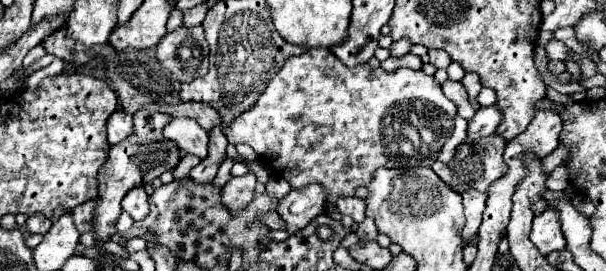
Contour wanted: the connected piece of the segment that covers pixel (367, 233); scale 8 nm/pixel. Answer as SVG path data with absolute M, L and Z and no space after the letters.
M366 217L362 223L358 223L358 225L356 225L356 235L358 235L362 241L366 241L366 239L374 241L374 239L376 239L376 235L378 235L378 229L376 229L374 221L372 221L370 217Z

